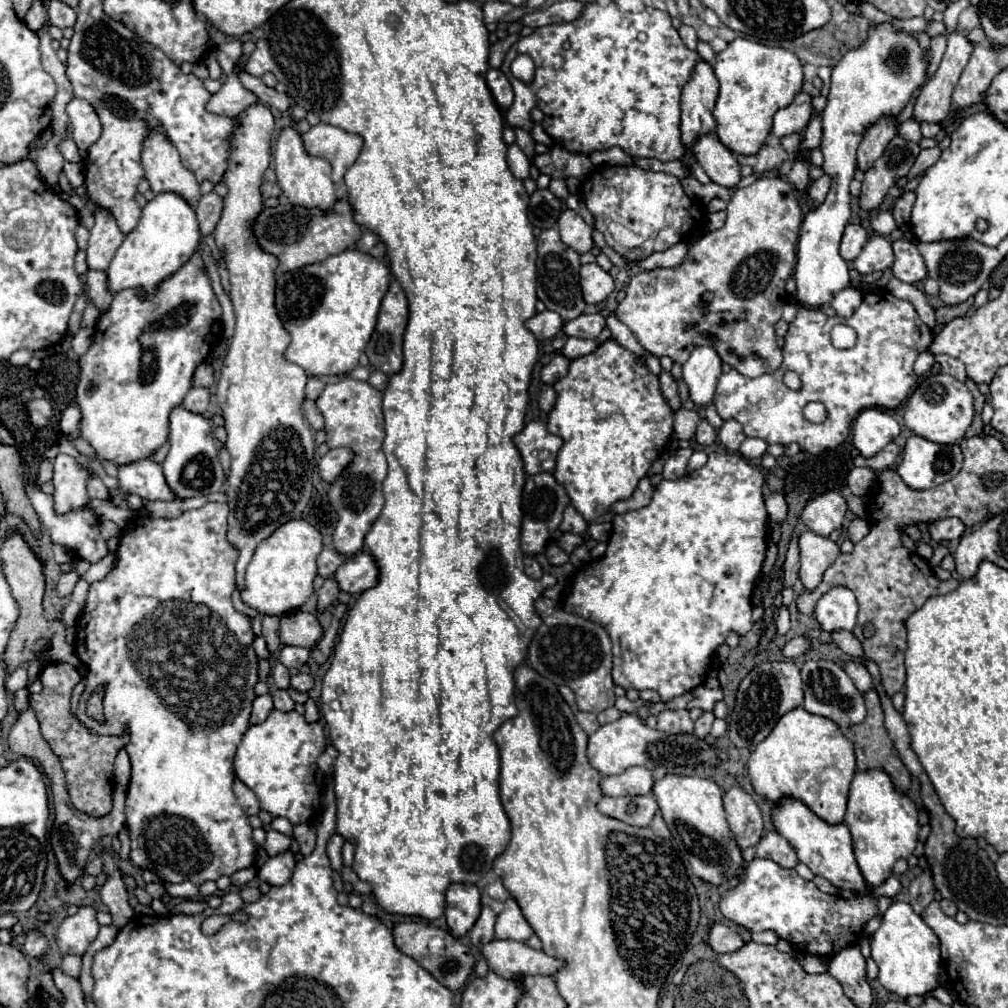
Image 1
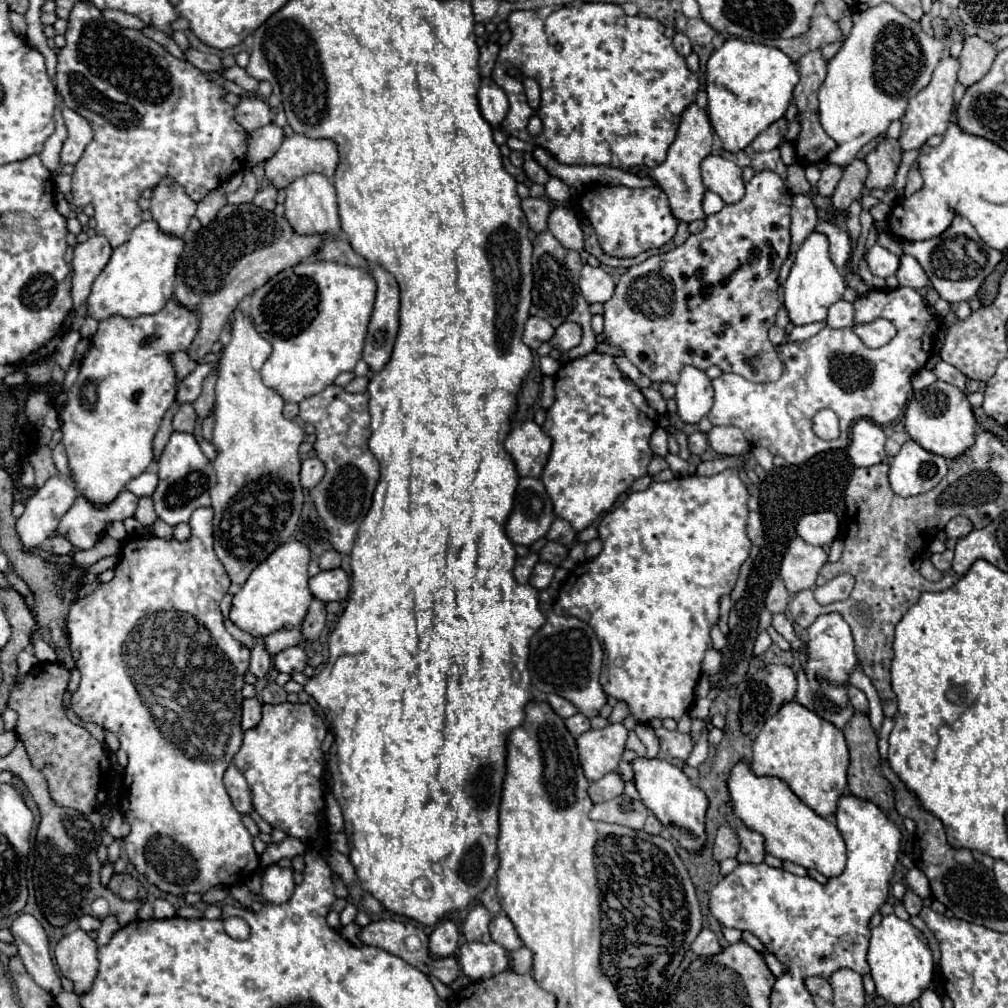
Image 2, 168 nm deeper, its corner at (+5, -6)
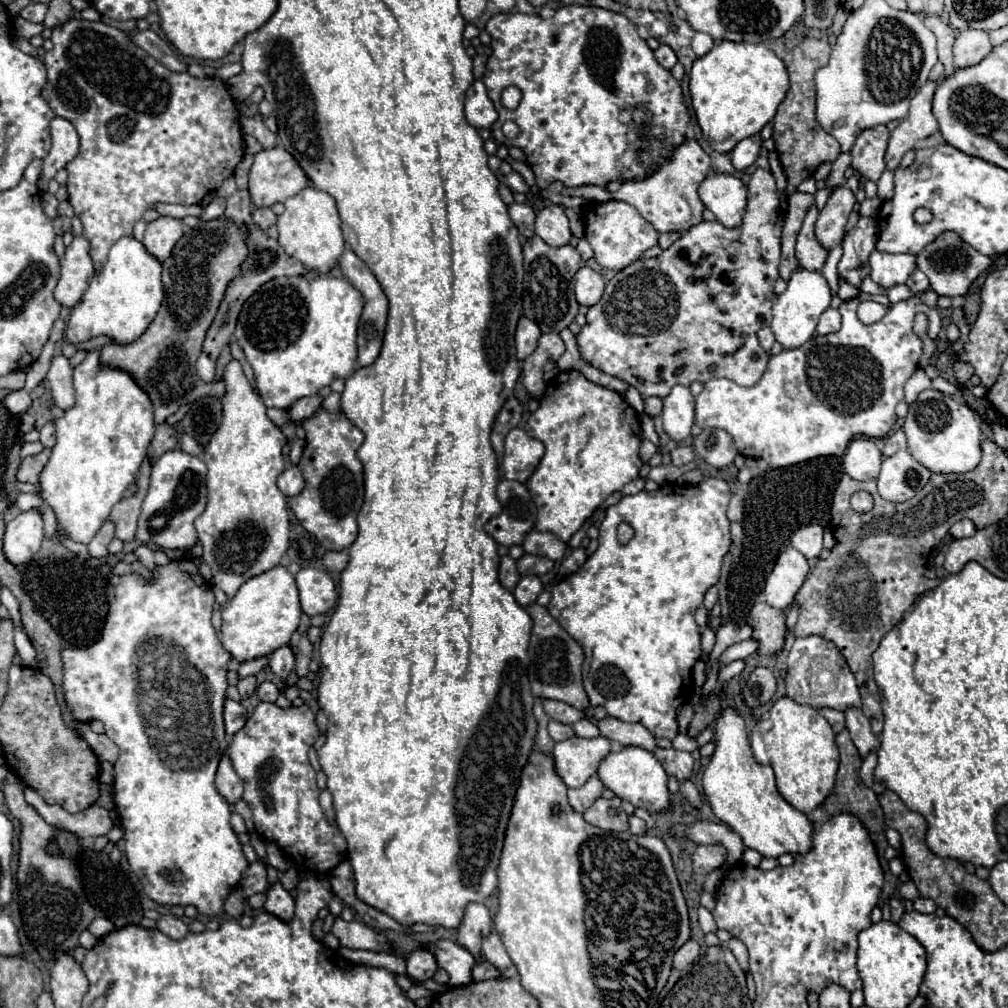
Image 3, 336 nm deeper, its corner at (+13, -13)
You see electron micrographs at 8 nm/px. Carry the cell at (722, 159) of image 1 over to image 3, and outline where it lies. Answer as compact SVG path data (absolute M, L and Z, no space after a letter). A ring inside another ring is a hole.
M710 174L700 186L700 200L726 228L738 228L746 212L748 190L740 178L730 174Z

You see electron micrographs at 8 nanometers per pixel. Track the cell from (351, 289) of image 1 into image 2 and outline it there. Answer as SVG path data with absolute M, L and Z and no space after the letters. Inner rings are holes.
M304 261L274 275L250 301L256 329L274 347L262 367L264 383L280 391L288 403L300 403L332 385L340 373L354 371L362 357L374 297L374 277L366 269L342 263Z

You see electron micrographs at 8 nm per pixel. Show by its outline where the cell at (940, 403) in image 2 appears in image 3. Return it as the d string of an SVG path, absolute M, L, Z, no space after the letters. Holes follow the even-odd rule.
M934 388L924 390L918 396L918 400L910 404L902 430L906 432L908 448L912 456L930 472L936 472L936 474L970 472L980 464L980 456L982 456L980 418L970 406L956 402L948 394L942 394Z

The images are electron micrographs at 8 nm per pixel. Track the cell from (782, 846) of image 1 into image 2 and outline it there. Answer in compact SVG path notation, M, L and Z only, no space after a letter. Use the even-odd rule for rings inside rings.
M738 829L740 835L740 853L738 853L738 861L740 863L764 863L766 857L766 845L764 845L764 837L752 829Z

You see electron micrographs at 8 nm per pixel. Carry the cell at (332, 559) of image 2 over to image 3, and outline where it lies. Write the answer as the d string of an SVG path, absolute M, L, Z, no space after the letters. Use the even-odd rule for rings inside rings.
M326 552L324 554L324 566L328 572L342 572L348 564L348 554L342 552Z

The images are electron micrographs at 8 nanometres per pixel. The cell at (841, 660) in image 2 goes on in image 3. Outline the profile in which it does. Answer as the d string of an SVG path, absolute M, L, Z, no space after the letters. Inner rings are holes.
M806 636L796 638L790 654L788 654L788 668L786 668L786 692L798 704L808 704L812 708L834 708L846 712L850 708L860 708L860 694L854 680L854 674L848 670L842 654L832 646L832 642L820 636ZM810 662L828 662L828 664L810 664Z

